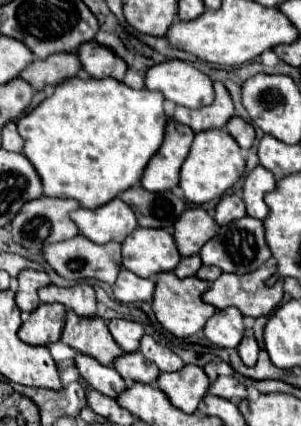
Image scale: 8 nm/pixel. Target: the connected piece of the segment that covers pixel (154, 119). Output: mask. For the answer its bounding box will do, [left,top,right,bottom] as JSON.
[17,76,167,210]

